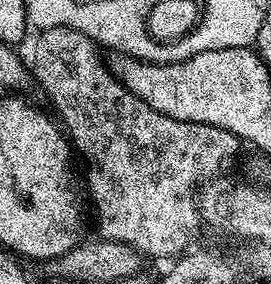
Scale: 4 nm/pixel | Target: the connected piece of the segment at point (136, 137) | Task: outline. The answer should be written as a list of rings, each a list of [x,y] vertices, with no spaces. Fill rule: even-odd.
[[[54,27],[53,29],[39,31],[37,37],[39,37],[39,40],[35,43],[35,67],[33,63],[34,82],[35,79],[39,82],[39,87],[47,94],[48,101],[55,106],[56,112],[54,111],[54,114],[61,120],[66,134],[73,140],[74,150],[78,154],[80,151],[103,174],[103,179],[91,179],[87,183],[88,189],[91,190],[91,199],[95,202],[95,219],[99,222],[98,238],[129,245],[143,257],[152,255],[155,259],[168,258],[167,260],[170,260],[172,257],[182,256],[194,244],[191,242],[198,237],[199,227],[201,228],[199,217],[201,203],[197,198],[197,192],[204,183],[222,176],[226,172],[223,170],[234,161],[235,154],[238,153],[239,147],[241,147],[241,141],[236,135],[229,133],[225,129],[217,129],[213,125],[177,121],[173,117],[165,117],[161,113],[157,113],[157,109],[145,105],[145,101],[141,101],[141,97],[137,97],[132,91],[127,89],[117,76],[113,74],[105,59],[99,56],[100,48],[97,46],[95,40],[90,39],[85,33],[81,33],[77,29],[69,29],[68,27]]]

